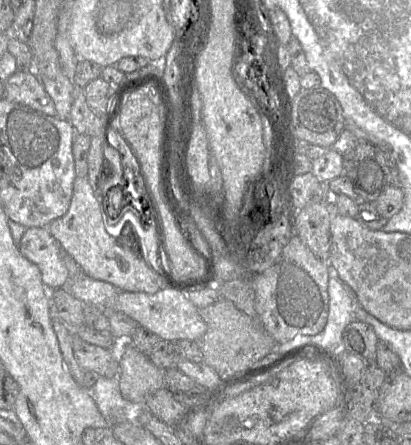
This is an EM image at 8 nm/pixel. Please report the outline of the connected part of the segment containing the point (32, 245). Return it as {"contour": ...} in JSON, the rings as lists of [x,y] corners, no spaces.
{"contour":[[[47,227],[27,228],[19,250],[24,257],[38,266],[48,290],[67,285],[69,272],[61,260],[61,246]]]}

